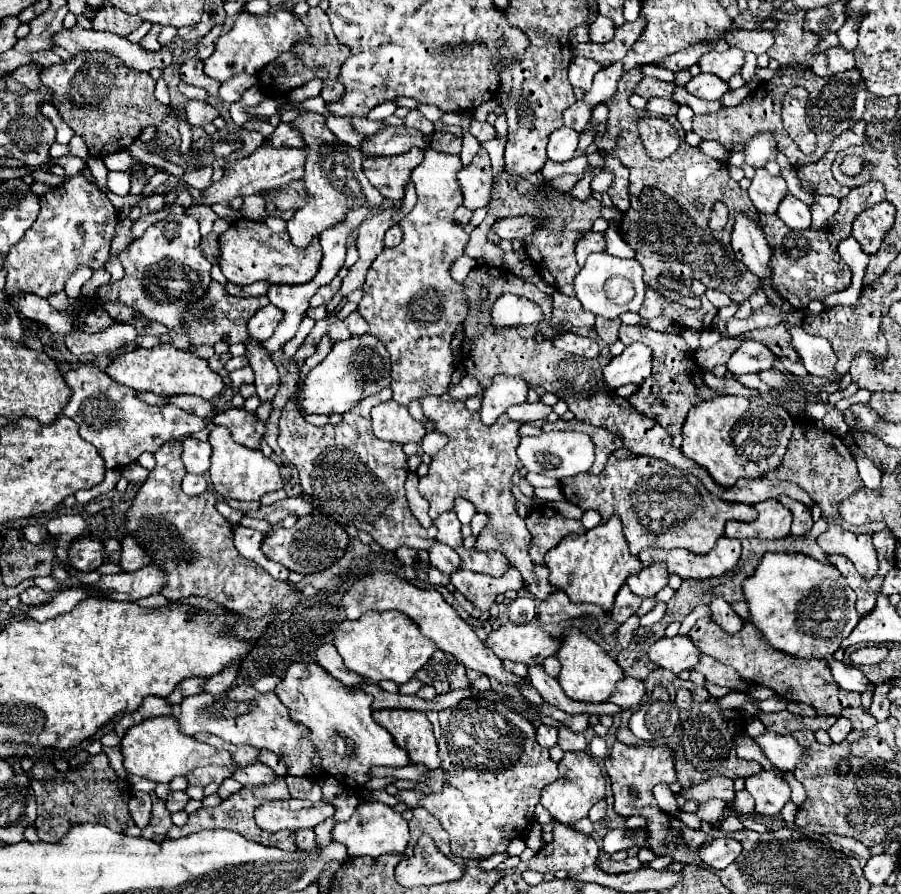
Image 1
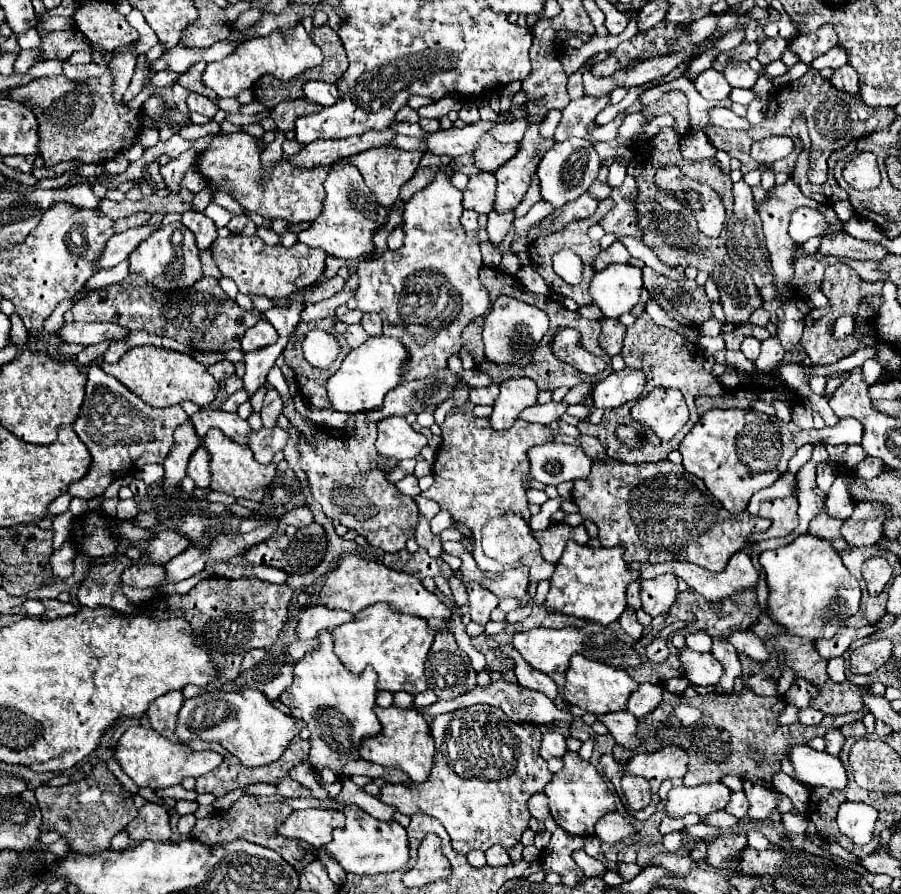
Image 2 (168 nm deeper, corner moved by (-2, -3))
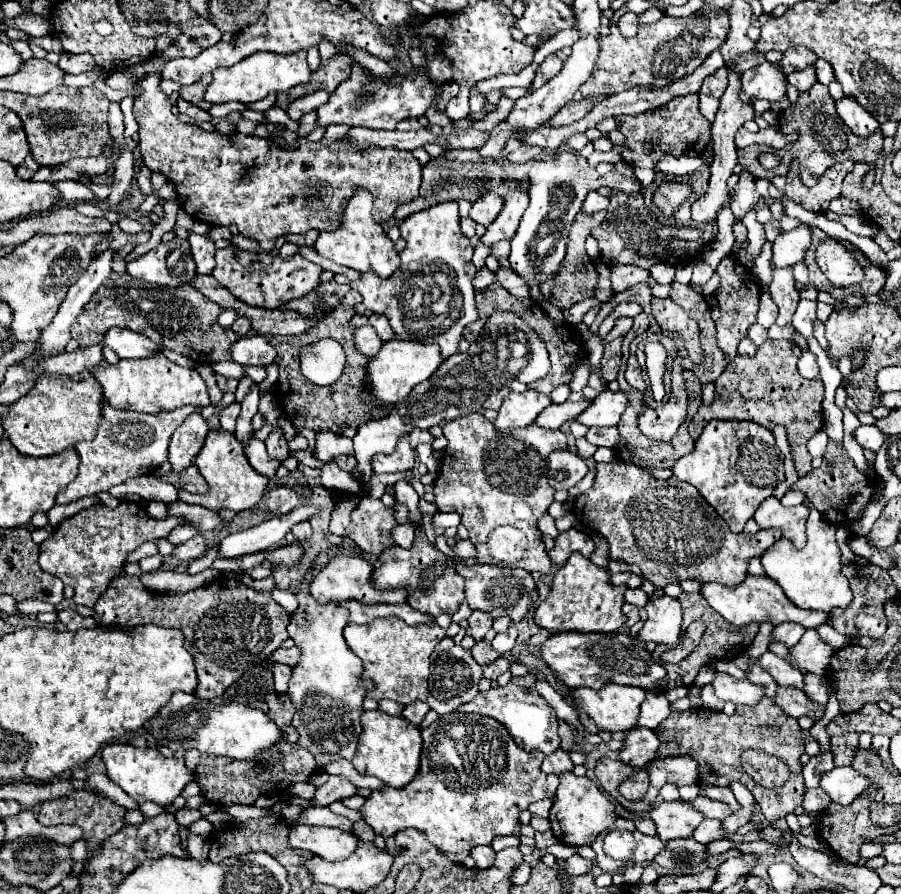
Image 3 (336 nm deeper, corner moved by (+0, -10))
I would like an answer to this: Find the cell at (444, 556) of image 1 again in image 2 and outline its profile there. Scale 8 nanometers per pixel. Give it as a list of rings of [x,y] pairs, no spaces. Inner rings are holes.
[[[418,514],[416,542],[418,542],[418,546],[426,548],[428,554],[434,556],[434,558],[438,558],[438,556],[442,554],[442,542],[440,542],[440,536],[432,534],[432,530],[430,530],[430,526],[428,526],[428,520],[426,520],[422,514]]]

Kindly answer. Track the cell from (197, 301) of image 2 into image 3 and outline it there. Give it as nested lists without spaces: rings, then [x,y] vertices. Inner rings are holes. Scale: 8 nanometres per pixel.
[[[112,273],[112,277],[104,281],[104,285],[100,285],[100,289],[84,305],[82,313],[72,325],[72,337],[94,345],[100,343],[104,329],[126,327],[130,331],[142,333],[144,337],[150,337],[162,347],[190,357],[200,365],[212,365],[218,361],[230,361],[230,347],[236,339],[240,339],[240,335],[230,327],[218,325],[218,315],[222,311],[224,309],[220,309],[220,305],[204,297],[190,283],[180,287],[160,287],[134,279],[128,273]]]

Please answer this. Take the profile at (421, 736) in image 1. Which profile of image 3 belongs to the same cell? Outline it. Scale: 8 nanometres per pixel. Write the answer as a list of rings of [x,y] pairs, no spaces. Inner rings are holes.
[[[364,711],[362,713],[362,735],[358,739],[358,751],[352,759],[352,765],[360,775],[374,775],[390,787],[408,785],[420,767],[422,753],[422,735],[416,725],[404,717],[392,717],[384,711]]]

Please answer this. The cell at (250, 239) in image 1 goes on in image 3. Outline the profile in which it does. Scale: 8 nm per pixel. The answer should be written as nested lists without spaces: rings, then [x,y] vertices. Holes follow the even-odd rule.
[[[228,245],[228,247],[216,251],[216,267],[212,271],[212,275],[218,279],[218,283],[224,285],[236,299],[240,299],[246,305],[264,307],[264,309],[278,309],[278,307],[286,305],[290,299],[304,297],[306,293],[310,293],[312,289],[318,287],[320,273],[322,273],[320,265],[316,265],[300,255],[292,255],[286,259],[274,257],[274,261],[270,265],[266,265],[262,261],[252,261],[250,265],[242,265],[236,259],[234,245]]]

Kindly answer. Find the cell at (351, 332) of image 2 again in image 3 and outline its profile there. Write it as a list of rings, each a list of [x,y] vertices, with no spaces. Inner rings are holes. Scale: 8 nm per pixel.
[[[364,325],[354,331],[354,345],[362,355],[372,357],[378,353],[378,347],[382,345],[382,341],[376,337],[376,331],[370,325]]]

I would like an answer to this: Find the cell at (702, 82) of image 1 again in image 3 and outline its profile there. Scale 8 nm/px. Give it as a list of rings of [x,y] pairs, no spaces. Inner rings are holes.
[[[722,67],[722,69],[718,69],[716,73],[712,73],[710,77],[704,79],[704,83],[700,87],[700,93],[720,99],[724,95],[726,87],[728,87],[728,71]]]

